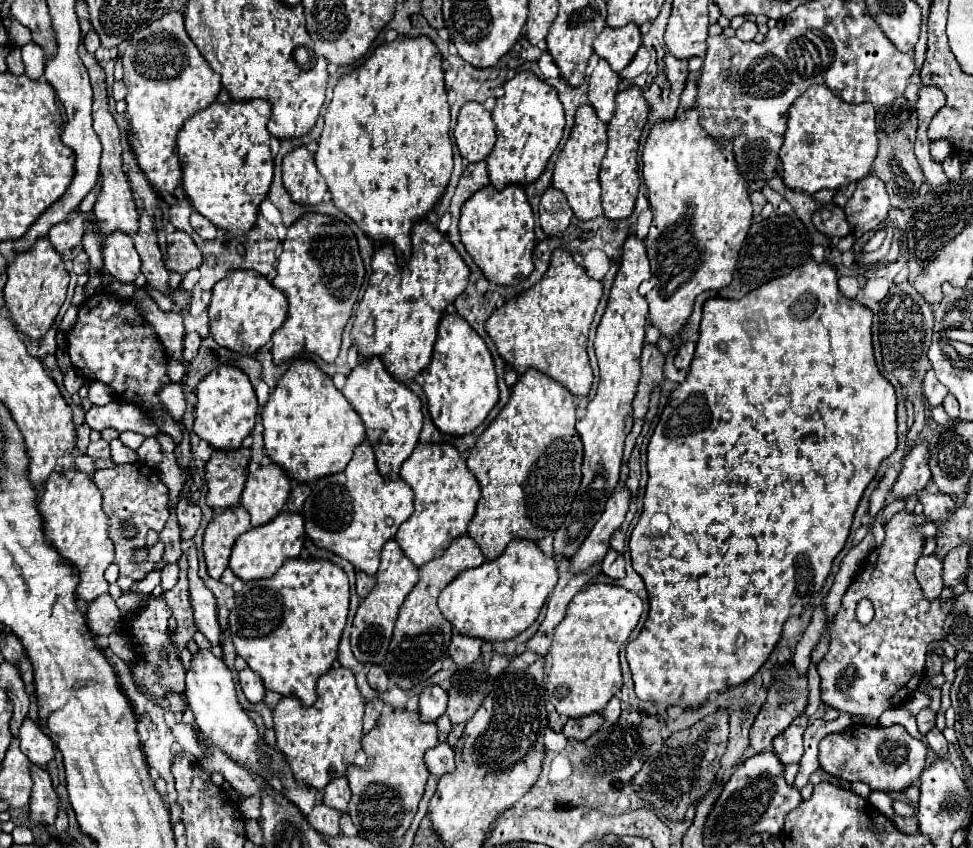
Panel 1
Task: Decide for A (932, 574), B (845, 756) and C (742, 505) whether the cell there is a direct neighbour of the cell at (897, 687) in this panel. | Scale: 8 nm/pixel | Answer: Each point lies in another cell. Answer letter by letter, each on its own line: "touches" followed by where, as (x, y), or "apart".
A: touches (919, 584)
B: touches (867, 724)
C: apart

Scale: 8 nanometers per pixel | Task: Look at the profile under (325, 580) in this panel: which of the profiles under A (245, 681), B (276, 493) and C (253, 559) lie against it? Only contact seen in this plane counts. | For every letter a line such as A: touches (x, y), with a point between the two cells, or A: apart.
A: touches (260, 677)
B: apart
C: touches (275, 572)

